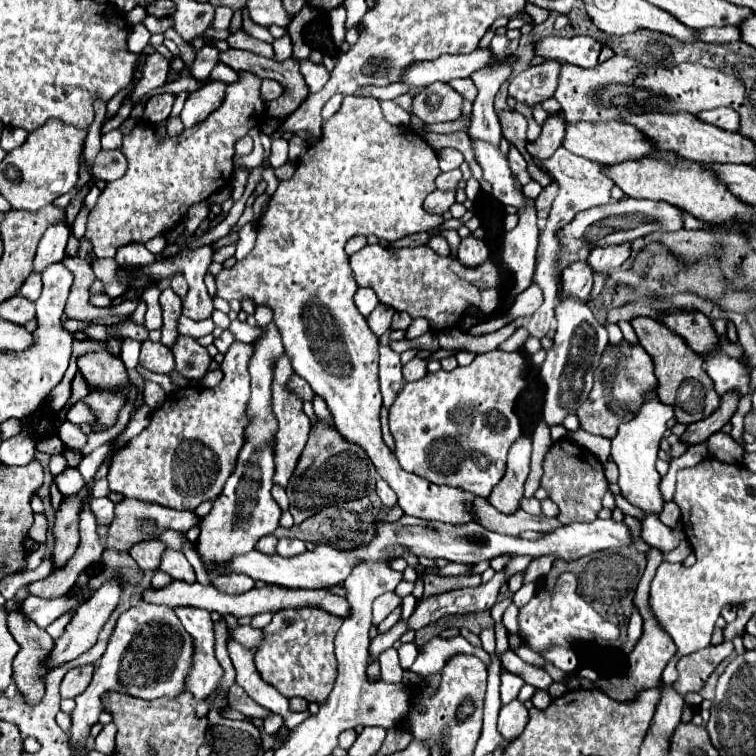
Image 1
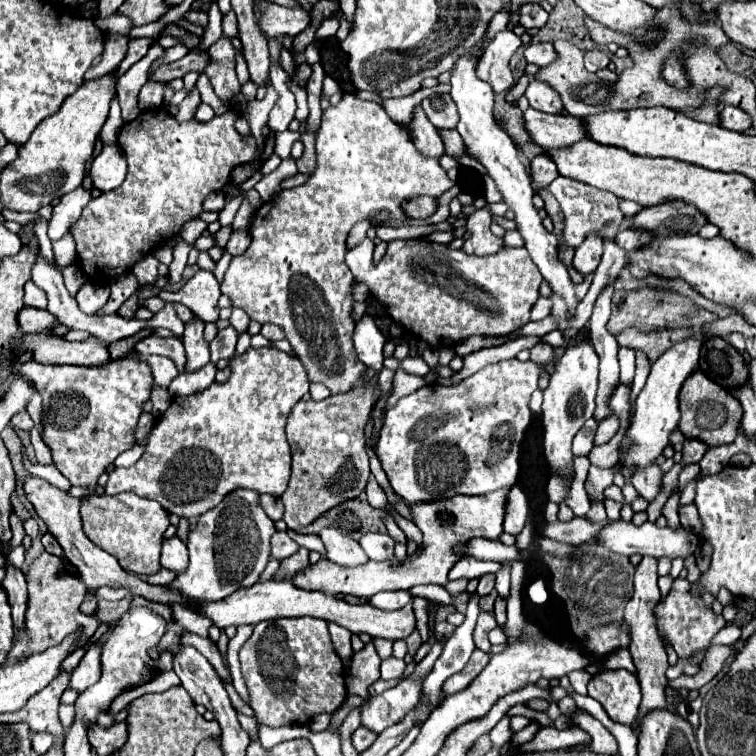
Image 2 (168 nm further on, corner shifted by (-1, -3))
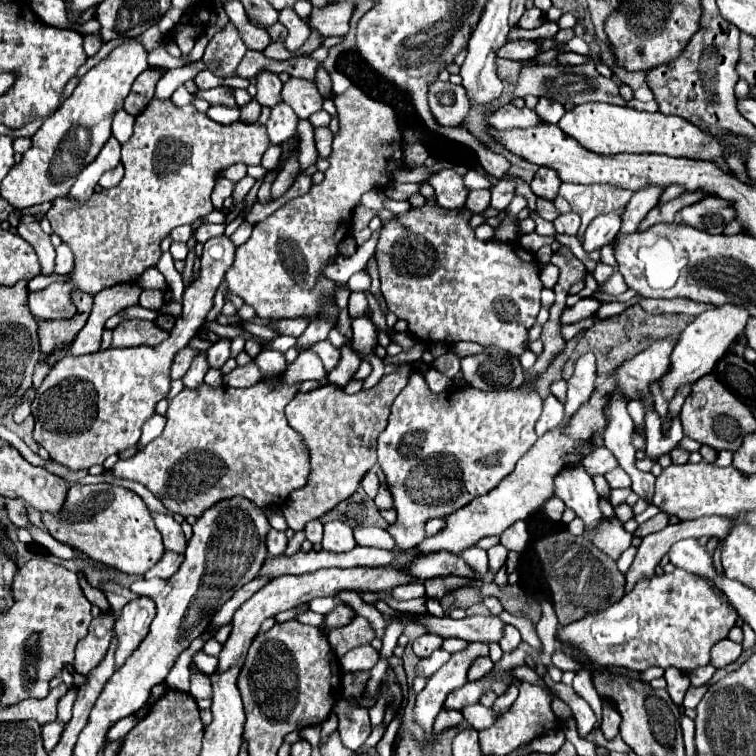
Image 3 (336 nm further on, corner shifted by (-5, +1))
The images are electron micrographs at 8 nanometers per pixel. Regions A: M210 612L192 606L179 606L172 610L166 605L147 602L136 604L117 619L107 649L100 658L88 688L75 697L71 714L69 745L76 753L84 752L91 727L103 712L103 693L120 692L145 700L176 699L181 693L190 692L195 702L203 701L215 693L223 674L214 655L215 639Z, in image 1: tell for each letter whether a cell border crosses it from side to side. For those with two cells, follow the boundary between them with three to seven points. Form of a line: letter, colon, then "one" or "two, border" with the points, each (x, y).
A: two, border (174, 610), (192, 638), (194, 648), (192, 666), (184, 679), (187, 691)

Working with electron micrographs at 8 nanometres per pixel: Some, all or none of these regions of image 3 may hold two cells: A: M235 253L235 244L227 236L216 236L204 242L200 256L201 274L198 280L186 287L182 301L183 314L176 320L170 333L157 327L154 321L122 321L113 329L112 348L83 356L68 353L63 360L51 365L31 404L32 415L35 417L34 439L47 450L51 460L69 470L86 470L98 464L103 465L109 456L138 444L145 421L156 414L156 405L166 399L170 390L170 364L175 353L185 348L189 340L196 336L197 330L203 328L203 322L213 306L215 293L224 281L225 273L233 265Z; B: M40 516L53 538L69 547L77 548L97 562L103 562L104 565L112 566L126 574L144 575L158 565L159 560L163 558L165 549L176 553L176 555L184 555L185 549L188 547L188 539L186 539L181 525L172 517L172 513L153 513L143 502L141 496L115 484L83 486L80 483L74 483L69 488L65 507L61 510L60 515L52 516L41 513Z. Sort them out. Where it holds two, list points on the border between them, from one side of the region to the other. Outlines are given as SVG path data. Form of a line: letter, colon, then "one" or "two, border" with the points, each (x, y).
A: two, border (170, 333), (166, 339), (157, 345), (112, 347)
B: two, border (152, 512), (154, 524), (161, 534), (162, 544), (165, 548)

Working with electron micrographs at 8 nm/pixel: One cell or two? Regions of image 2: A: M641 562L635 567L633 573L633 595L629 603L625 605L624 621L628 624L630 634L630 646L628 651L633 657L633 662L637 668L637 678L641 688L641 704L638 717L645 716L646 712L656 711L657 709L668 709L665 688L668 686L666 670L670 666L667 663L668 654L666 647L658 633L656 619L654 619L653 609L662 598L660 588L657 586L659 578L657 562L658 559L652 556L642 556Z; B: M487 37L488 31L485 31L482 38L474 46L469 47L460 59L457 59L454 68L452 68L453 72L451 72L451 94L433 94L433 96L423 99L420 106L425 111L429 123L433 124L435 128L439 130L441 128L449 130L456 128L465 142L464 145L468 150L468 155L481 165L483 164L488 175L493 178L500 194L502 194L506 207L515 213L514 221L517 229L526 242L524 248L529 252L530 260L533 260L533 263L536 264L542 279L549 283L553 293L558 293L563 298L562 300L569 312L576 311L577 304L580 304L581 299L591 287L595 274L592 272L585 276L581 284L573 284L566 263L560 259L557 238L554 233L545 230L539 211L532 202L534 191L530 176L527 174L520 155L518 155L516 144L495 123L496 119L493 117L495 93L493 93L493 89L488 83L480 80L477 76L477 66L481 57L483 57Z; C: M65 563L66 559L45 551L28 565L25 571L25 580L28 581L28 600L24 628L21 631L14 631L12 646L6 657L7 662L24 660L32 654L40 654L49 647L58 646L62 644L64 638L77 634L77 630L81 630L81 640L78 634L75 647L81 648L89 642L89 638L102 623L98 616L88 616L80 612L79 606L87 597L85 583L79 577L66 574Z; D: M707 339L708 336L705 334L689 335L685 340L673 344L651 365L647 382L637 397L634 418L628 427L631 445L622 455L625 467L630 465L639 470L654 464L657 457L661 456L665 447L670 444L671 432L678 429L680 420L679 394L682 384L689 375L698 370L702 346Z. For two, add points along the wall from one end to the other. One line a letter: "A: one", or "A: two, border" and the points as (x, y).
A: one
B: two, border (451, 94), (459, 117), (456, 127)
C: one
D: one

